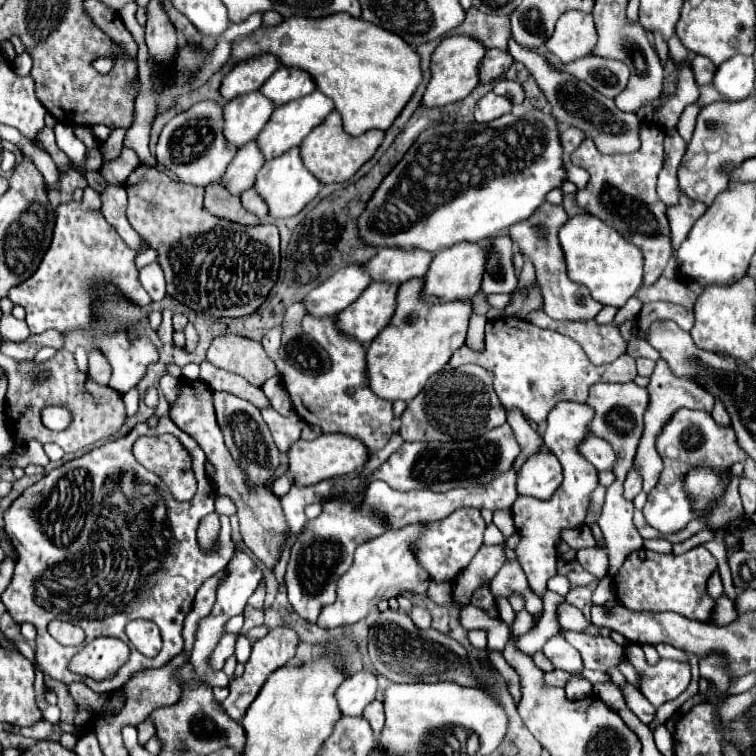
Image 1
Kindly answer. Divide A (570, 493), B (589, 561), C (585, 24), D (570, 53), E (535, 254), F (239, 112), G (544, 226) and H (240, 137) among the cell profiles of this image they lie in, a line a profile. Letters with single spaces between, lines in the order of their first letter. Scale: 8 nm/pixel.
A
B
C D
E G
F H

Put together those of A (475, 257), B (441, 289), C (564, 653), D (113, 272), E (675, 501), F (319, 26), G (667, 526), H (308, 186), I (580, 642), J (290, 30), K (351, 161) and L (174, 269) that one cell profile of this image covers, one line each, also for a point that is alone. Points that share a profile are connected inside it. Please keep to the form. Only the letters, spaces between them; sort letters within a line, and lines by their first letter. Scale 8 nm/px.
A B
C
D
E G
F J
H
I
K
L

